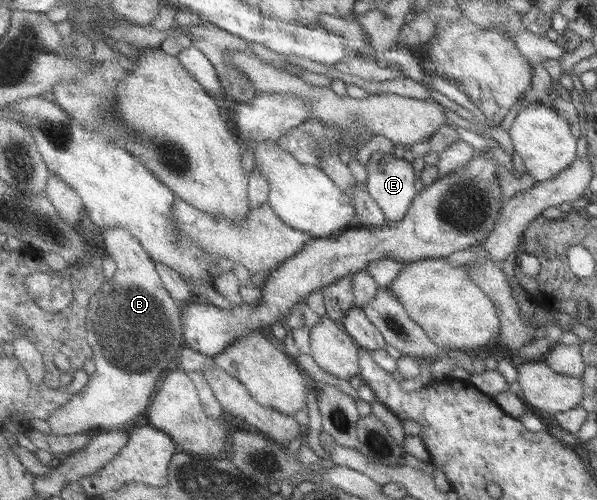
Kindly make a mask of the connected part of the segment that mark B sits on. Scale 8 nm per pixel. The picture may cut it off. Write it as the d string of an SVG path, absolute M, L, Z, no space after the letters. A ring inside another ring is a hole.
M110 228L102 231L103 244L108 256L115 262L116 271L109 282L101 288L90 304L88 342L94 353L96 371L89 376L88 383L81 391L74 393L72 400L59 408L47 421L51 435L72 435L75 433L97 432L119 429L123 424L133 422L157 394L157 386L162 386L161 376L169 368L185 344L179 301L170 295L162 277L158 273L157 263L150 253L142 247L139 239L127 229Z

